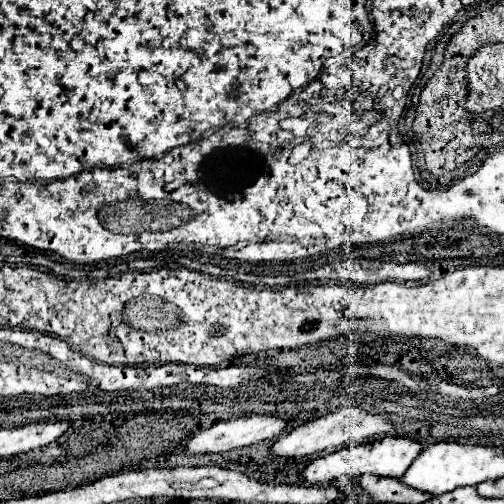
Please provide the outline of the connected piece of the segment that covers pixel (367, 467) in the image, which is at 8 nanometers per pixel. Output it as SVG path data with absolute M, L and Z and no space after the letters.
M382 438L376 442L360 444L360 446L350 446L340 452L316 458L310 462L304 470L298 472L298 478L308 482L308 484L320 484L320 482L330 482L340 476L362 476L362 474L376 474L376 476L388 476L388 478L400 478L412 460L420 454L422 446L410 438Z

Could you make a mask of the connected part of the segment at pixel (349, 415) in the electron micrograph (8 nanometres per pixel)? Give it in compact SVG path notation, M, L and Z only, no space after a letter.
M342 408L334 414L328 414L324 418L318 418L314 422L302 424L296 430L290 430L288 434L282 434L276 438L276 442L270 446L272 456L310 456L314 452L324 452L324 450L336 450L348 442L364 442L364 440L374 440L378 436L384 436L392 430L394 426L386 420L386 416L374 416L368 414L360 408Z

